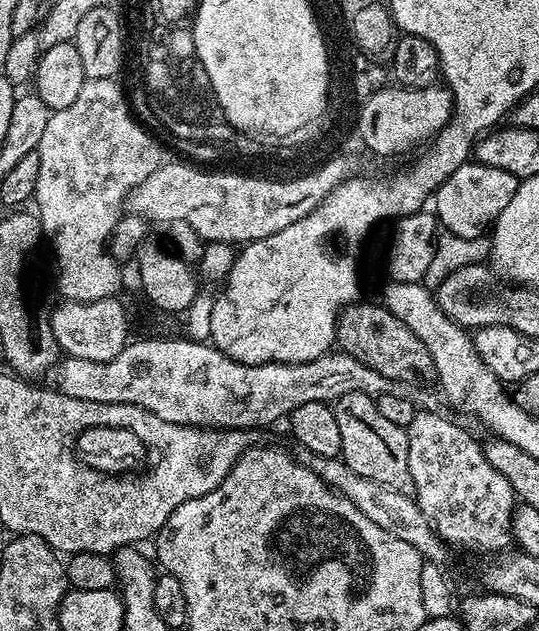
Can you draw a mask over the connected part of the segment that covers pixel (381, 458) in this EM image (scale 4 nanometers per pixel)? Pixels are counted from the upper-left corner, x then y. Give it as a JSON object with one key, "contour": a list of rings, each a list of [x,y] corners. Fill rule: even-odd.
{"contour":[[[346,393],[338,397],[334,400],[332,412],[338,421],[338,434],[342,437],[340,455],[344,463],[350,465],[354,473],[362,473],[362,477],[370,477],[370,481],[378,481],[402,493],[412,495],[414,477],[410,477],[407,430],[382,417],[376,399],[366,393]]]}

